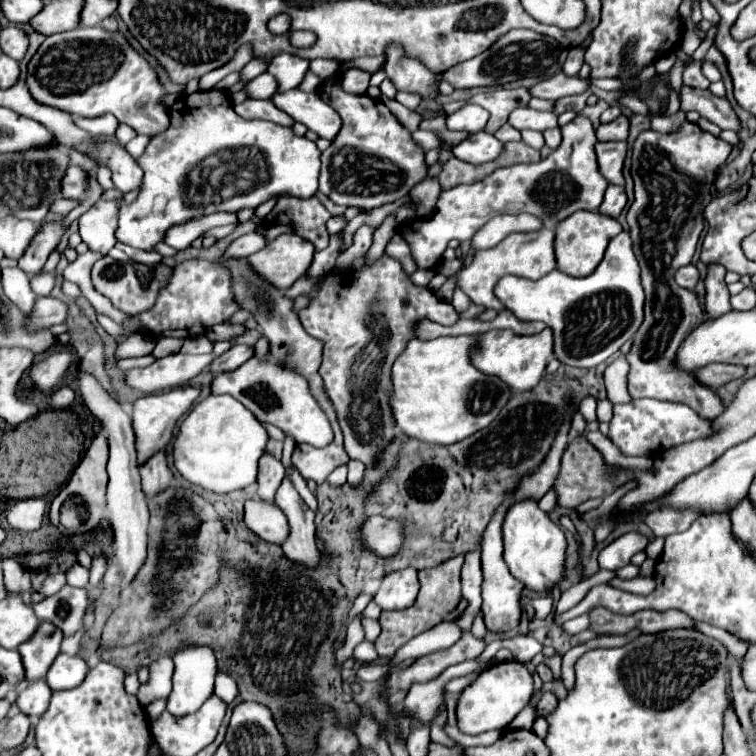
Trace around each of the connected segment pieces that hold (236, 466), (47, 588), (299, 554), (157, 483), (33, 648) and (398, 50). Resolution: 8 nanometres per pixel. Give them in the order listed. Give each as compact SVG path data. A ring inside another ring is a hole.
M211 395L197 403L181 423L175 439L175 467L179 473L207 491L229 493L257 481L257 465L267 451L267 429L255 415L231 395Z
M58 572L55 574L49 574L44 580L39 593L44 593L46 596L50 596L57 593L66 584L65 574Z
M285 477L277 495L275 495L275 505L287 515L291 533L289 539L283 543L283 553L285 557L301 567L315 569L319 567L321 553L315 545L315 525L313 517L315 513L303 503L299 493L295 491L293 483Z
M165 449L157 451L151 459L147 459L147 463L143 463L139 467L139 473L141 473L143 491L145 491L147 497L153 497L155 493L169 487L171 479L173 479L173 473L171 473L171 469L167 465Z
M41 621L37 633L33 635L31 641L19 645L19 653L23 659L23 667L27 673L27 681L39 681L47 675L51 663L55 661L59 653L59 643L61 643L61 633L55 629L51 623Z
M395 43L387 47L385 57L387 57L385 73L399 91L415 91L423 99L435 99L437 95L435 73L423 67L419 59L405 55L405 49Z

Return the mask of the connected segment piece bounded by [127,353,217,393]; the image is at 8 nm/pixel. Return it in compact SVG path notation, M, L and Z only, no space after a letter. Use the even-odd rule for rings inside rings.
M169 355L163 359L157 359L153 365L145 369L131 369L127 371L127 383L133 389L139 389L143 393L161 391L173 385L181 385L189 379L193 379L201 369L205 369L217 355Z

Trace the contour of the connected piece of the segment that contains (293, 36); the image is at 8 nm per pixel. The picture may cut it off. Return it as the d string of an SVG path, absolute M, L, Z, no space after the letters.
M290 31L290 43L297 48L309 47L315 43L317 37L309 31Z

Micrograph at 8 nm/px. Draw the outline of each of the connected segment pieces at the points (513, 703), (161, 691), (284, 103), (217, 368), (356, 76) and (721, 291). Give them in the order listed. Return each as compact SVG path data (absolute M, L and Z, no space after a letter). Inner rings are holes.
M511 661L491 665L473 685L469 685L461 693L457 703L459 729L467 735L479 735L491 729L505 729L515 719L515 715L527 705L531 693L533 693L533 677L523 663Z
M161 657L157 661L153 661L149 665L151 671L151 683L149 685L141 685L137 699L143 705L153 703L159 697L167 697L171 693L171 675L173 675L173 663L169 657Z
M291 89L285 93L273 93L271 103L277 109L291 115L295 121L303 123L307 129L315 131L319 137L333 141L341 129L339 115L317 95Z
M233 345L229 351L225 351L221 357L217 357L211 363L211 371L213 373L233 371L239 365L243 365L245 361L249 361L253 355L255 355L255 347L253 345Z
M352 68L342 73L340 83L345 91L354 94L363 94L367 89L371 73L363 71L363 69Z
M709 265L709 273L705 279L705 311L709 319L717 319L719 315L725 315L727 311L733 311L729 303L729 291L727 283L723 281L725 277L725 267L723 265Z

